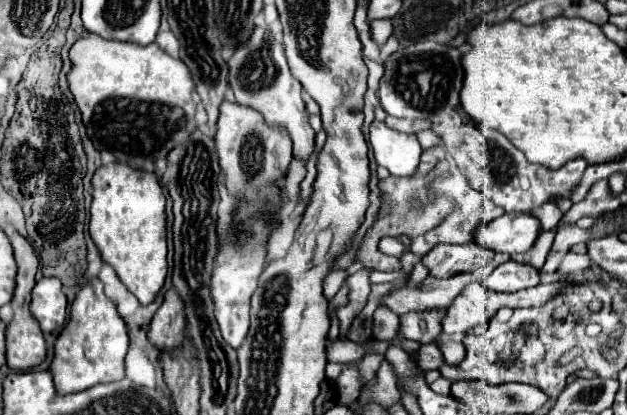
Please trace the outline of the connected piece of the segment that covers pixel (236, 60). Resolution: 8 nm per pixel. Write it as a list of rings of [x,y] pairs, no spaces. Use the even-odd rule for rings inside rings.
[[[260,27],[254,29],[246,47],[236,49],[228,61],[230,65],[230,87],[240,105],[252,107],[264,115],[264,121],[272,127],[282,127],[290,139],[294,149],[294,159],[308,161],[314,151],[314,129],[308,123],[308,111],[302,101],[302,85],[292,77],[288,61],[284,57],[284,47],[276,39],[272,39]]]

